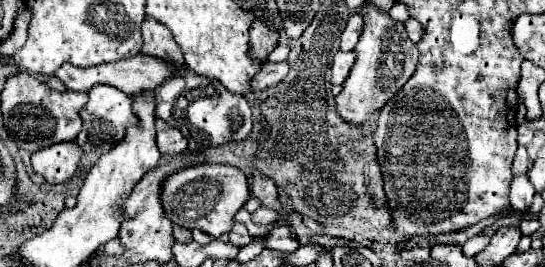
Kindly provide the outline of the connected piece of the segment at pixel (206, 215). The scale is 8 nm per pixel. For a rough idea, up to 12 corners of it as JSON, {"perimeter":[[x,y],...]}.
{"perimeter":[[199,164],[163,186],[171,222],[213,238],[253,198],[229,164]]}

